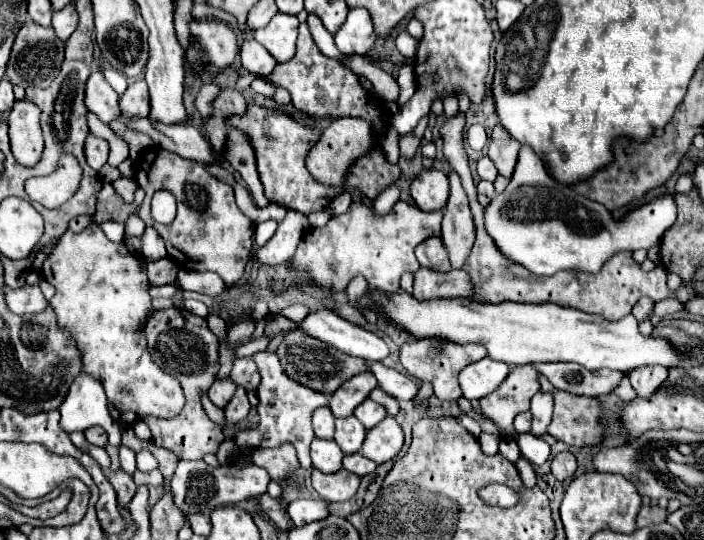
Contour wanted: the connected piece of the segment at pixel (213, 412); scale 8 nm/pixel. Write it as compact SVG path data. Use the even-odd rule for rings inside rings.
M203 393L201 395L201 403L203 403L203 409L205 409L205 413L209 415L209 418L220 425L224 426L224 412L219 407L215 407L211 401L209 401L209 397L207 397L207 393Z

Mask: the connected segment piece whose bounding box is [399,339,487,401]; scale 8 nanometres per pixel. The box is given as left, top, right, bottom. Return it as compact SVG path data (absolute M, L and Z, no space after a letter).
M413 339L399 349L399 361L403 367L409 371L409 375L415 375L419 381L429 381L433 385L433 395L441 401L457 401L461 397L461 387L457 381L457 375L461 373L463 367L469 363L475 363L483 359L487 351L479 345L471 347L455 347L455 343L439 343L437 339Z

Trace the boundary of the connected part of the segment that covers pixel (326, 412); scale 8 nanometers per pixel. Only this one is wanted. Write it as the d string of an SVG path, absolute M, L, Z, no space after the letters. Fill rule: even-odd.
M329 407L315 409L313 411L313 429L315 429L315 435L319 439L333 439L333 431L335 431L333 421L335 421L335 417L331 415Z

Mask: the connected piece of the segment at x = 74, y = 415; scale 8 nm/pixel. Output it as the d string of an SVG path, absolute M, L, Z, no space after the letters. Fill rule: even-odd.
M81 373L79 379L75 379L59 411L59 425L65 433L87 431L89 427L101 425L109 433L109 441L115 443L115 447L121 445L121 427L109 415L105 391L101 383L87 373Z

